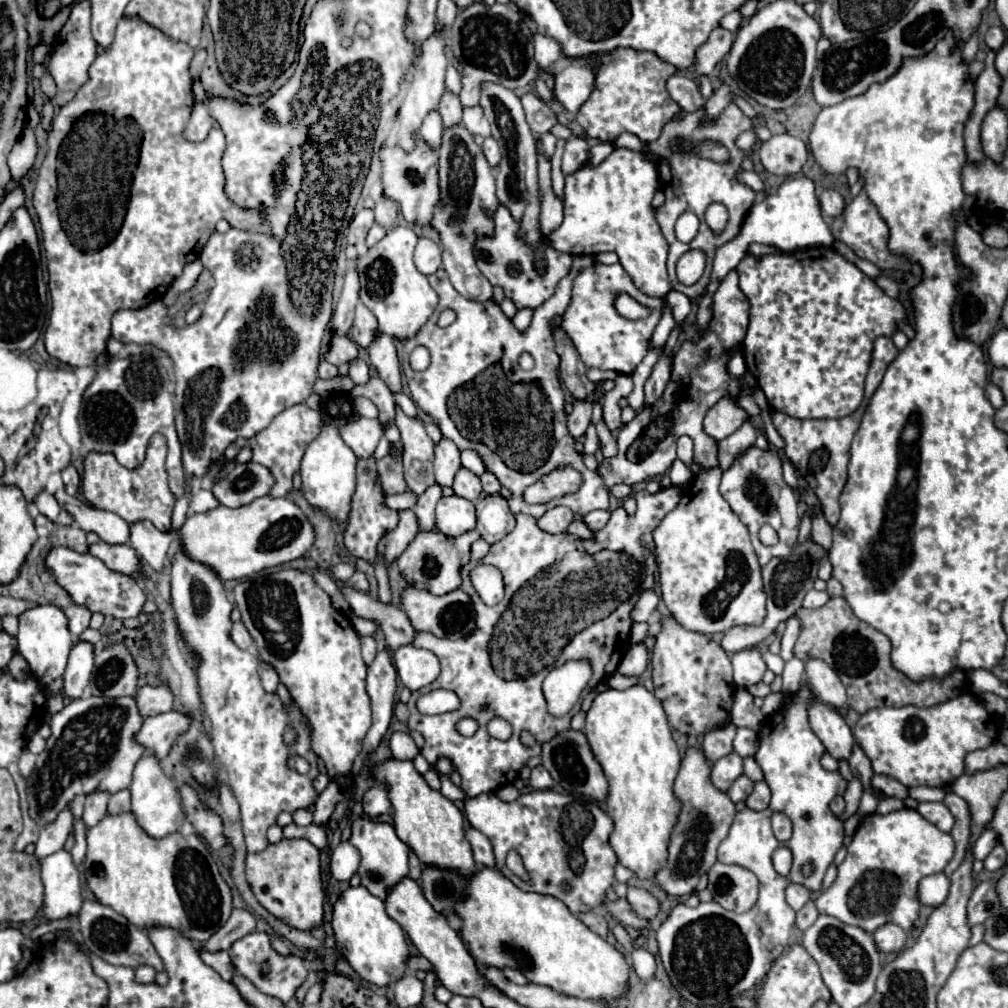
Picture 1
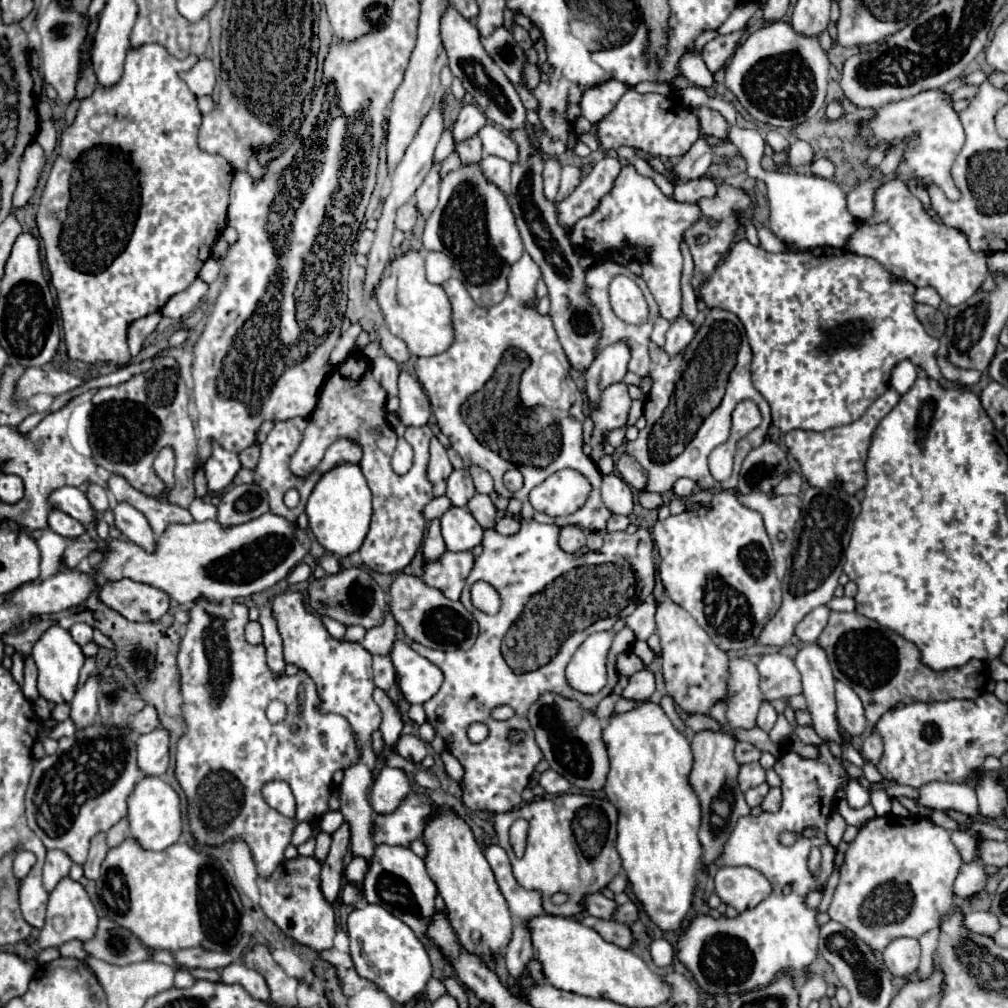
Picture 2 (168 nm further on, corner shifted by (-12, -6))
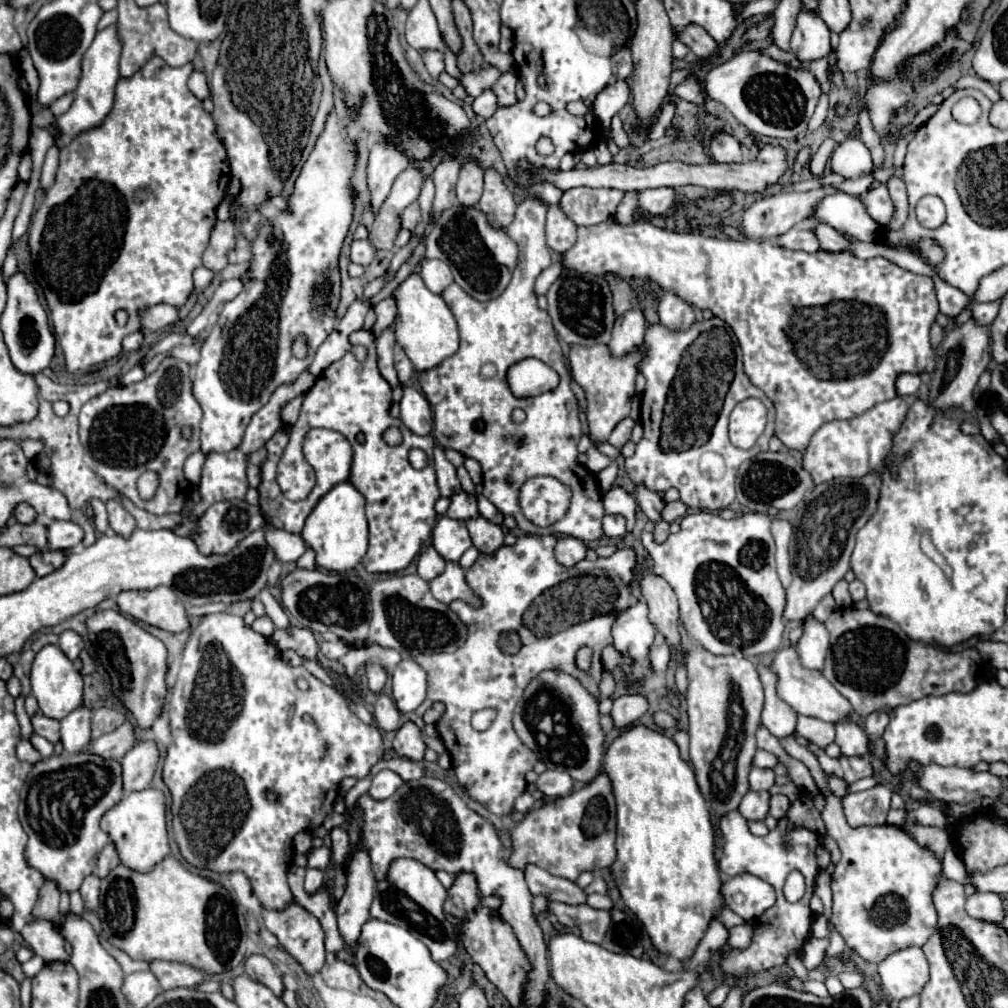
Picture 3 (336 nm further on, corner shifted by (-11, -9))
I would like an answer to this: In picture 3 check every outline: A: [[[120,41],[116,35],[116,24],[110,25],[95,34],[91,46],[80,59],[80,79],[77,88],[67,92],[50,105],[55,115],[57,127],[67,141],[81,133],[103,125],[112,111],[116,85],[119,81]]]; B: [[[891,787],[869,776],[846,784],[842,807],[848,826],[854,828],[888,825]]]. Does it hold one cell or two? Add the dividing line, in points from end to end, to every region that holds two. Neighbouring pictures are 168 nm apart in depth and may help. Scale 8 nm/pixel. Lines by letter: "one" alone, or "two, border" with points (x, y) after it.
A: two, border (72, 92), (73, 98), (68, 108), (55, 117)
B: two, border (880, 782), (863, 790), (845, 793)

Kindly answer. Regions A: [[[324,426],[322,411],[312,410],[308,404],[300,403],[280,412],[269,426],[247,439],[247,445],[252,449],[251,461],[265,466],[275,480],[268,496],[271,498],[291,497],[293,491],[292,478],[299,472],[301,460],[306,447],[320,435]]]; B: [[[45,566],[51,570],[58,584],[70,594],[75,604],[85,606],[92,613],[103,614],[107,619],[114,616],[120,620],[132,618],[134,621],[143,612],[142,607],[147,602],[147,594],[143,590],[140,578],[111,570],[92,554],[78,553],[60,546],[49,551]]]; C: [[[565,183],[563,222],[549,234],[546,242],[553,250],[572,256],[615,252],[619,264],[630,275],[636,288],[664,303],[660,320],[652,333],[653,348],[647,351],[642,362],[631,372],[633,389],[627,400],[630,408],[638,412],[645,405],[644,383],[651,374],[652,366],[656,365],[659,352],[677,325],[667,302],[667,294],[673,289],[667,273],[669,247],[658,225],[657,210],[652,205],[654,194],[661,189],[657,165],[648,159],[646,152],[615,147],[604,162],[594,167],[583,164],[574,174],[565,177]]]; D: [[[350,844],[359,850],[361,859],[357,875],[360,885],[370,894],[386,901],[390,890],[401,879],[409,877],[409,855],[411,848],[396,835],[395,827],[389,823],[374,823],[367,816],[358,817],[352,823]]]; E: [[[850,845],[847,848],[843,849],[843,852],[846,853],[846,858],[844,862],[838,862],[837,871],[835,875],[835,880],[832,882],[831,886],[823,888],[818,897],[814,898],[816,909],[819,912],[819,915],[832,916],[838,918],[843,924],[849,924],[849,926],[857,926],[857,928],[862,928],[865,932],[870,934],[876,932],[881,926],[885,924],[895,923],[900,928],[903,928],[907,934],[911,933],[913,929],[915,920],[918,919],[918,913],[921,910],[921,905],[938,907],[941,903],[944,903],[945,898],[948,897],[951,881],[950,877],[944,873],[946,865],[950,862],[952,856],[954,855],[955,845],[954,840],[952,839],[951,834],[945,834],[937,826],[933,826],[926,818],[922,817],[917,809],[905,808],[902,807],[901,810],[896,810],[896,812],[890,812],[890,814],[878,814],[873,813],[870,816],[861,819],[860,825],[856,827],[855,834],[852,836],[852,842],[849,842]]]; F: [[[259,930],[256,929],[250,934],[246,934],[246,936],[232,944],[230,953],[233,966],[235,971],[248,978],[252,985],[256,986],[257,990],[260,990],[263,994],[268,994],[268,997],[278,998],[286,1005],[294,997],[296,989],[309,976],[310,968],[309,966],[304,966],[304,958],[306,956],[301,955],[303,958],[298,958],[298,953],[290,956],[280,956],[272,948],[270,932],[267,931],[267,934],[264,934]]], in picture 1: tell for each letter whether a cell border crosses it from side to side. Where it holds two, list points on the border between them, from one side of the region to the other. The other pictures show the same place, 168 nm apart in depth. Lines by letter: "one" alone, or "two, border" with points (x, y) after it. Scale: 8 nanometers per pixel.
A: one
B: one
C: one
D: one
E: two, border (943, 871), (926, 875), (919, 881), (917, 885), (917, 898), (921, 904)
F: one

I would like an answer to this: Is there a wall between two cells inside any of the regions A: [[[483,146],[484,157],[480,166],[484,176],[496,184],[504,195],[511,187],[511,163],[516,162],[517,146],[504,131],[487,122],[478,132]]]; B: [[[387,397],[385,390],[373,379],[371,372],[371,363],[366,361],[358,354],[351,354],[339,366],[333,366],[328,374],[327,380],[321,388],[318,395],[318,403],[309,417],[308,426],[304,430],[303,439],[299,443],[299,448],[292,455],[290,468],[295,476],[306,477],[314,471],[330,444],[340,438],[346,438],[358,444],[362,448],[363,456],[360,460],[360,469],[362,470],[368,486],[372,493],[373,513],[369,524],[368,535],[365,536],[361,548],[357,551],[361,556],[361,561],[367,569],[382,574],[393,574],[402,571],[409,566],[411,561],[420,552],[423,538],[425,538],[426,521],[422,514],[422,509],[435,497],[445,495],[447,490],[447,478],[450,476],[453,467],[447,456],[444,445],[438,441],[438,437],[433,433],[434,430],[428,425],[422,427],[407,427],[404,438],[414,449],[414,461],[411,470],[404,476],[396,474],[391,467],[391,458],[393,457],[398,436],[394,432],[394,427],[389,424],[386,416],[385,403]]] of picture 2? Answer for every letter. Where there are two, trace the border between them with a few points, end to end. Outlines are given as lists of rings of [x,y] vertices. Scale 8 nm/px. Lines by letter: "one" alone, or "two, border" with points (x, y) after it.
A: two, border (484, 155), (499, 155), (510, 163)
B: two, border (435, 436), (428, 443), (428, 461), (426, 464), (426, 476), (432, 486), (434, 497)

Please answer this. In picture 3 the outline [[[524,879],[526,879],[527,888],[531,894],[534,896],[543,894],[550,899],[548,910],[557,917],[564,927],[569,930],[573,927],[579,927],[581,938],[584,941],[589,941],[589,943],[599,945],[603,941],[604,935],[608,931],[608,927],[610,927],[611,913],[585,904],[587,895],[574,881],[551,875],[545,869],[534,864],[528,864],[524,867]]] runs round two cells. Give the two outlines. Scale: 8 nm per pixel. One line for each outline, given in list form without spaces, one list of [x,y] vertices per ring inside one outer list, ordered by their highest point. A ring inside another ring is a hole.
[[[528,864],[524,867],[524,879],[531,894],[546,895],[550,900],[580,905],[587,902],[587,895],[574,881],[556,877],[541,867]]]
[[[550,900],[548,910],[567,929],[579,927],[581,938],[596,945],[603,941],[611,923],[610,911],[595,909],[587,904],[568,905],[568,903]]]

